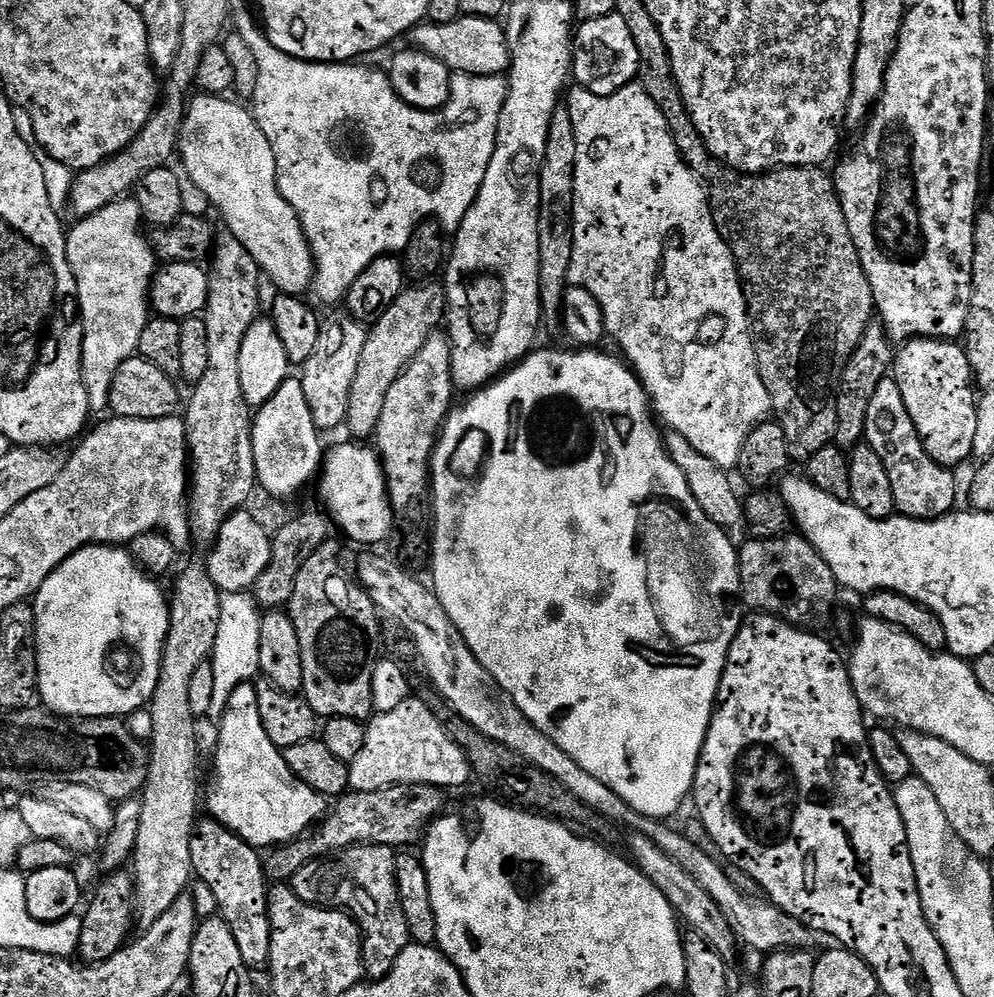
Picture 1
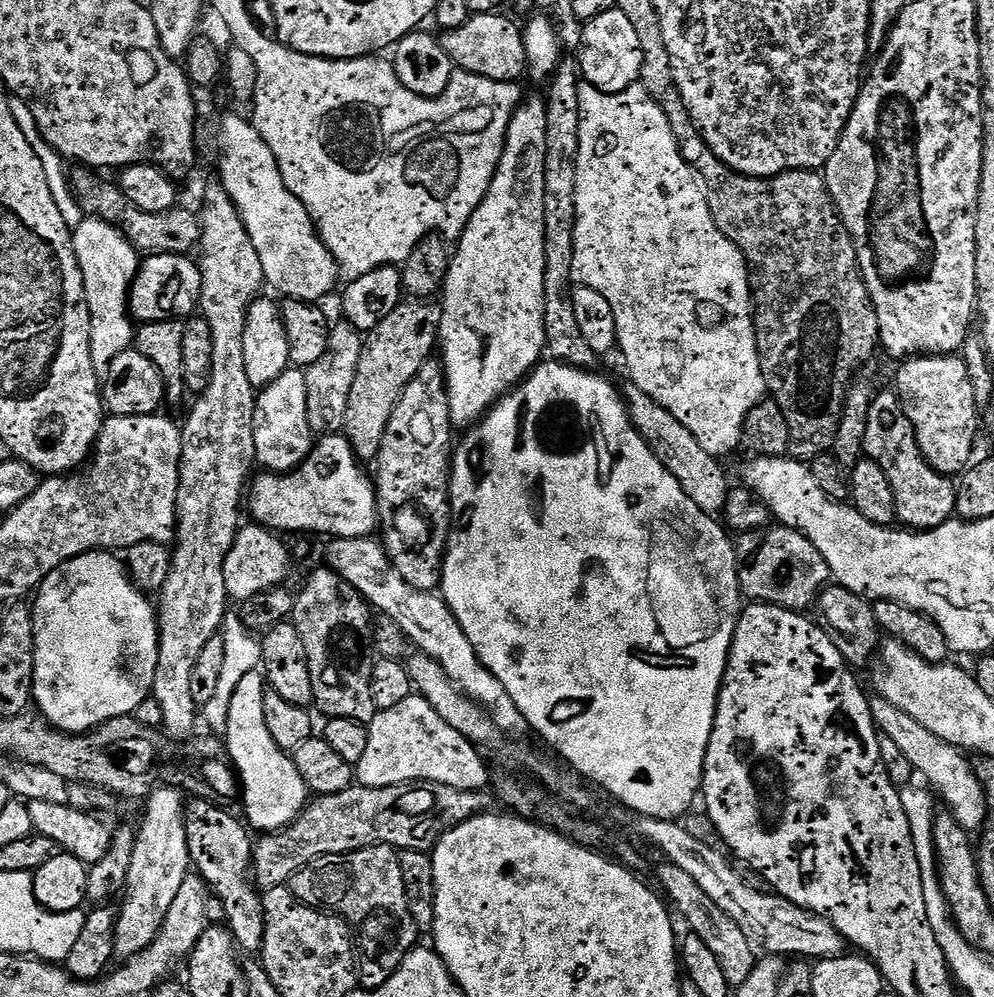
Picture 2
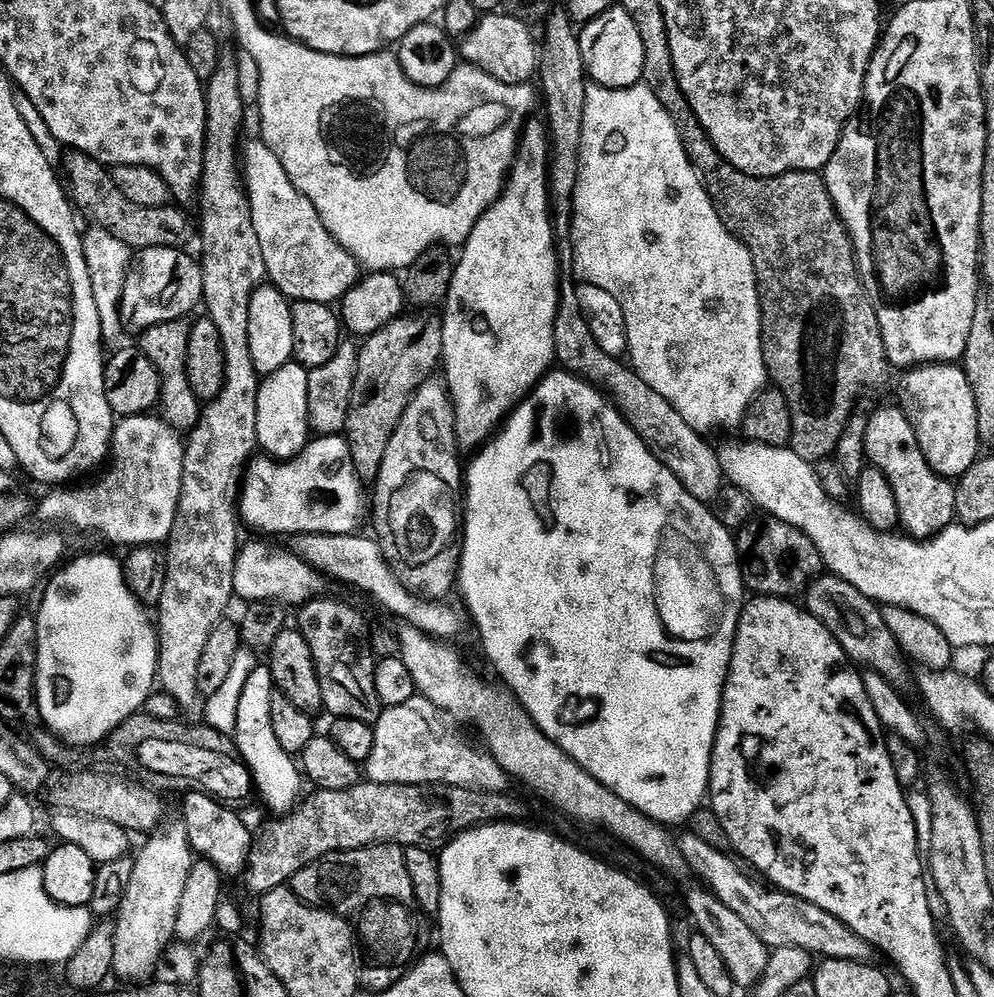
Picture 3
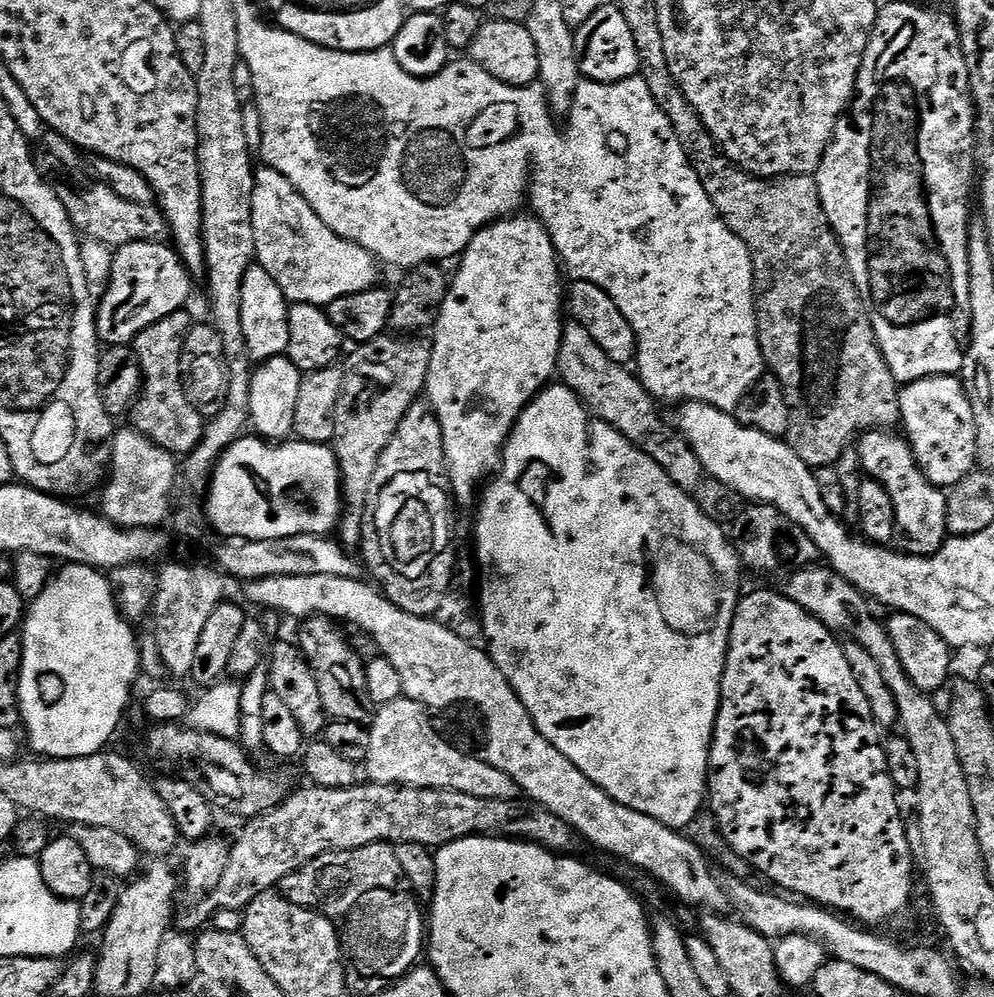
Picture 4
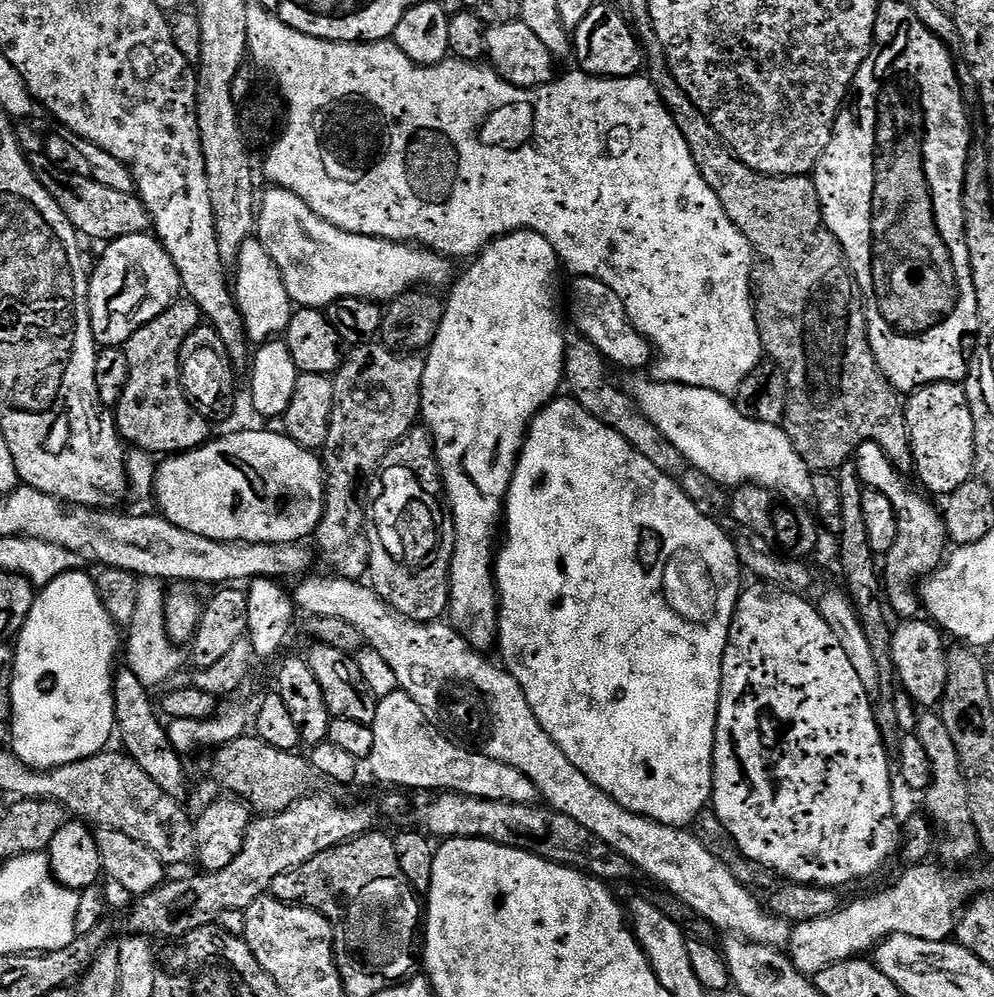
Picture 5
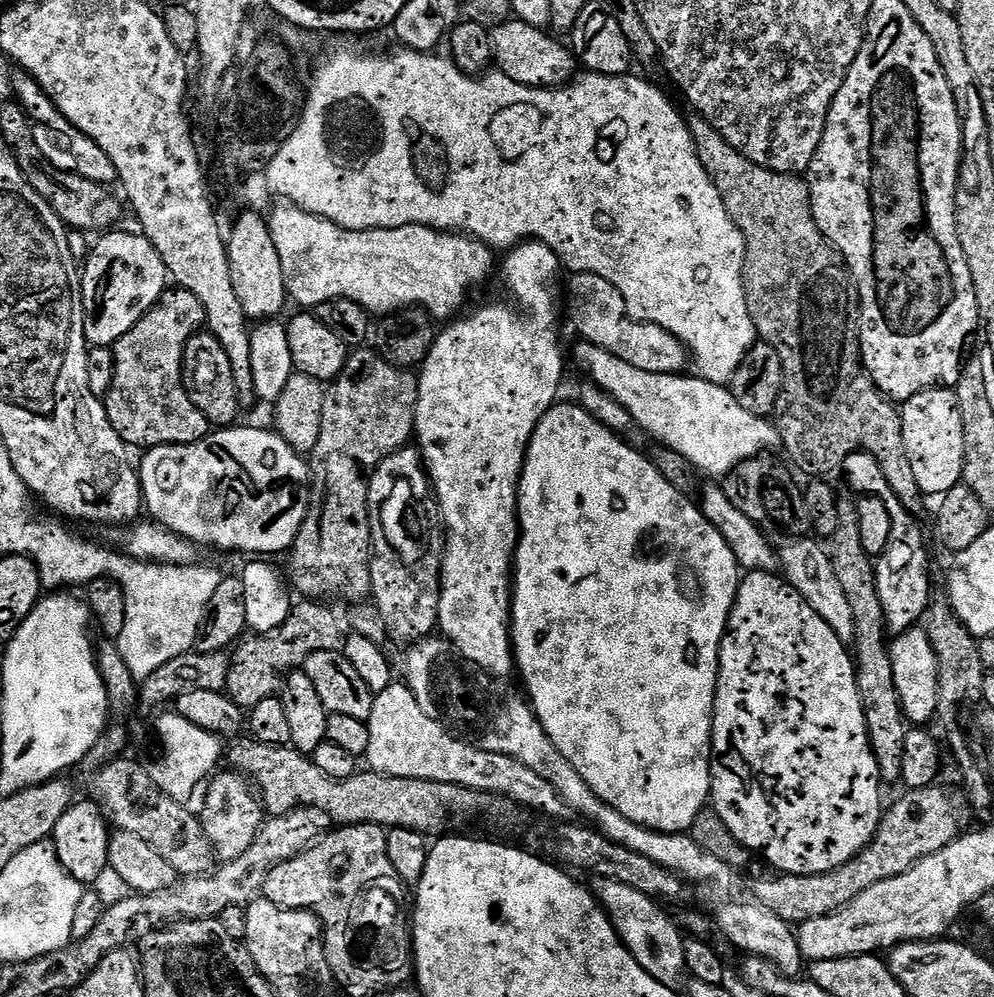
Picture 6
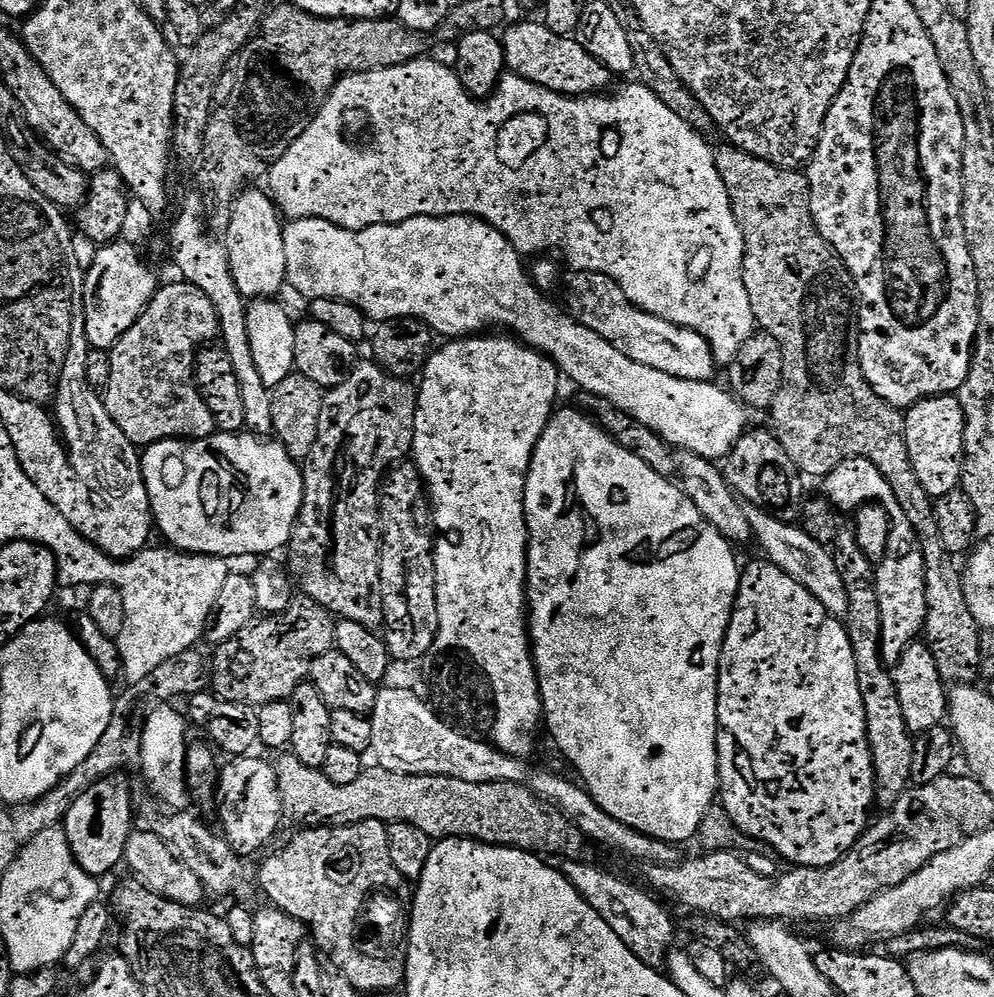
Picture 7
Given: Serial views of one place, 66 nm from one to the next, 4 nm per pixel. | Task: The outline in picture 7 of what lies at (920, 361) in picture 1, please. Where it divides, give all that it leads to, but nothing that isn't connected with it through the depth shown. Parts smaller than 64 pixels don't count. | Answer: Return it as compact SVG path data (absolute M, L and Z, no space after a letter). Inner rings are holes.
M959 395L931 396L929 400L919 400L912 405L904 417L904 437L914 474L918 474L918 482L922 482L922 490L926 490L928 496L945 496L959 489L964 461L964 415Z

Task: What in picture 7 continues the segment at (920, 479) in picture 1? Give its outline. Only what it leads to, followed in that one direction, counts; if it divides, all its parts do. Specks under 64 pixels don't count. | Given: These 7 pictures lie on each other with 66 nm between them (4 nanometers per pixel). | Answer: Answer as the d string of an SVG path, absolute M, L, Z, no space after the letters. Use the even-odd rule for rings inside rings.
M850 458L828 475L823 477L823 499L833 506L840 503L859 506L861 504L880 504L890 518L890 542L886 542L886 554L875 565L876 601L880 615L880 656L885 665L894 666L902 658L907 648L921 639L926 622L926 584L924 578L924 559L914 526L906 518L890 482L882 478L882 470L866 458Z

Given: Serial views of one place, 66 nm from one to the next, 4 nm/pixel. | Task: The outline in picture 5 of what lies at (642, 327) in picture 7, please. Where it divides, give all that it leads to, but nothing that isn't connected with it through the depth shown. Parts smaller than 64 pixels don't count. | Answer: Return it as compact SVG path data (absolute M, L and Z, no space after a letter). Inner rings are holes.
M576 276L573 281L572 289L568 292L568 308L572 311L572 320L576 323L577 330L580 331L577 333L590 341L609 365L647 369L653 363L654 349L648 339L628 321L618 294L614 294L610 286L589 276Z

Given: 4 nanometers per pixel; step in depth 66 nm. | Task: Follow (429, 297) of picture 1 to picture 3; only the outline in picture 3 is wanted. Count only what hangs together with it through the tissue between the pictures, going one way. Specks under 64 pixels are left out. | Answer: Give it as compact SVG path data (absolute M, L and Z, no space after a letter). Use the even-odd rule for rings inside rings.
M407 316L390 321L382 330L367 337L358 348L356 377L343 435L348 441L348 459L352 461L352 470L361 482L375 481L386 446L406 406L420 387L433 379L435 372L432 371L435 368L437 371L442 364L441 325Z

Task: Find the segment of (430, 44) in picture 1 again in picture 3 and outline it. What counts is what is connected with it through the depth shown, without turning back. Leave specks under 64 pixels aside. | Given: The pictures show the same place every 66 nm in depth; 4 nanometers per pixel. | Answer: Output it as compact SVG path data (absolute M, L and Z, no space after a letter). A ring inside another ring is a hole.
M484 14L474 26L470 35L463 37L458 44L458 52L465 65L498 78L498 82L520 86L538 72L538 40L532 37L527 23L513 16Z

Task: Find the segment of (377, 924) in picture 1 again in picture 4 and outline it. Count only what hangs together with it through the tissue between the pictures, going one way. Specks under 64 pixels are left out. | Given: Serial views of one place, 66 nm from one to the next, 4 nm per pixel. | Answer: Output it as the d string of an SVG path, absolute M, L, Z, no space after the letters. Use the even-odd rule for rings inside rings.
M387 842L362 846L345 852L327 852L314 858L299 872L291 872L278 886L278 890L294 906L319 910L323 916L328 912L344 912L360 892L376 888L376 884L396 884L400 880L402 866L398 866L395 847Z

